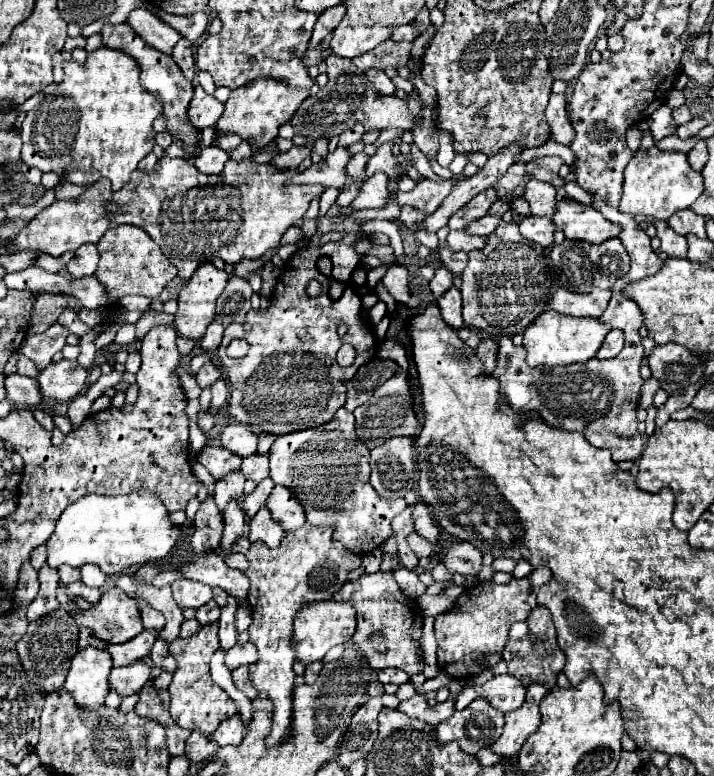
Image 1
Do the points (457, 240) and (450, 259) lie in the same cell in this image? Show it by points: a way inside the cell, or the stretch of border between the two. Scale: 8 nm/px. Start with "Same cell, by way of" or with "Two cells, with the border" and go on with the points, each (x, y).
Two cells, with the border (451, 231), (447, 235), (447, 245), (452, 250), (468, 253)

